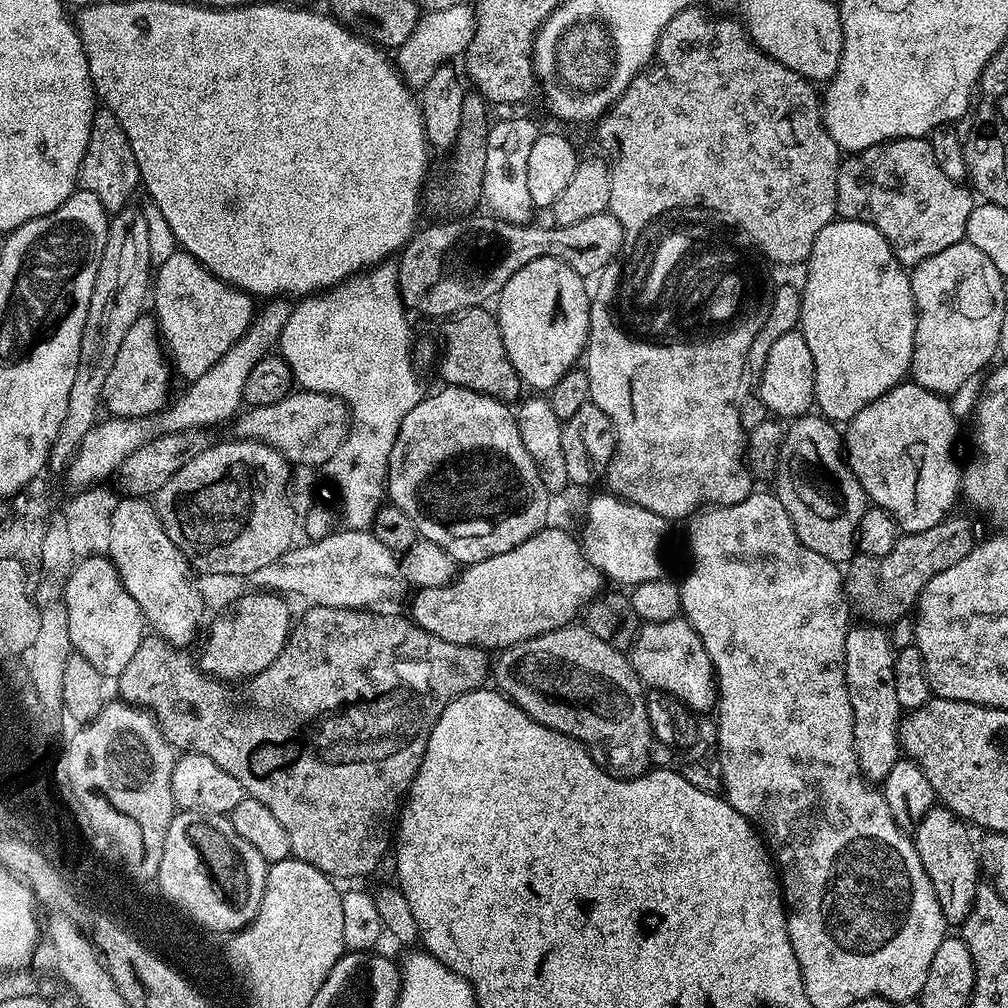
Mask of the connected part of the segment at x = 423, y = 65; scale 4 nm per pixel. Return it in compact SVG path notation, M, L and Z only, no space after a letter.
M465 2L462 6L450 6L450 10L424 12L414 28L414 34L410 34L410 38L406 38L406 42L402 42L402 46L394 52L394 63L399 68L401 76L404 77L404 83L413 90L424 88L439 67L455 61L455 56L460 58L467 53L474 38L475 29L476 10L471 3Z

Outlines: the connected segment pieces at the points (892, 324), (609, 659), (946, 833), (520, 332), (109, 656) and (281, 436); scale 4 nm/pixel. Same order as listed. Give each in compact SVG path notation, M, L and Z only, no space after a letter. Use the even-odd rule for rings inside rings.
M837 218L832 223L822 226L822 230L818 230L818 234L814 238L812 253L806 261L807 268L808 277L805 278L804 284L802 283L800 293L798 331L806 338L806 346L810 346L810 354L814 358L814 370L816 371L814 374L814 390L816 391L814 404L819 415L825 416L827 420L847 422L854 418L854 414L858 414L858 410L862 410L867 404L889 392L891 388L896 387L909 375L914 346L916 345L916 303L912 293L912 277L909 269L898 262L890 242L886 242L886 238L877 228L861 220L846 220L843 218Z
M573 622L518 645L510 645L495 657L494 680L495 676L495 687L522 711L530 714L530 718L562 734L573 736L591 752L597 764L607 768L612 775L635 778L649 771L653 763L654 735L647 714L645 685L640 683L631 659L615 644L602 642L602 638L598 638L587 626Z
M943 806L932 807L914 829L918 858L922 858L934 894L938 894L938 906L942 906L944 919L952 926L963 925L970 915L976 901L976 888L982 882L982 864L977 850L972 849L968 831L969 825Z
M555 256L538 257L522 266L508 282L500 289L495 301L494 315L500 324L502 342L506 346L506 354L514 366L521 381L528 384L537 393L547 393L566 373L581 363L588 347L588 323L590 314L590 288L586 285L585 277L575 273L565 262Z
M91 555L76 561L76 568L65 584L66 609L69 610L70 642L75 650L104 678L115 678L126 670L130 658L146 635L144 613L122 586L118 570L107 555Z
M293 390L273 404L245 407L231 421L230 426L232 426L231 435L235 439L261 440L264 444L270 445L271 448L277 448L286 457L289 465L310 467L316 470L319 469L319 464L320 467L327 465L328 460L338 452L338 446L342 446L342 442L348 436L350 417L347 406L337 396L327 396L321 392Z

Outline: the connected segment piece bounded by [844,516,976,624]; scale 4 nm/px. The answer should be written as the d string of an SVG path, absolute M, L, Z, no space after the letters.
M945 517L928 530L899 535L890 554L879 557L873 569L873 563L862 554L849 561L844 574L845 595L861 619L875 624L887 624L888 621L900 619L915 607L930 579L960 562L975 547L976 537L971 524L964 518L954 517Z

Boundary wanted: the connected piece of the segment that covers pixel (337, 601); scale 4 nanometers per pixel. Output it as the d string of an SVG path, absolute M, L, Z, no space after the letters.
M340 528L322 539L305 543L289 548L286 554L279 555L269 565L252 571L246 578L247 583L250 583L249 587L255 591L269 591L283 596L298 594L313 607L322 605L334 606L336 609L361 610L374 608L374 605L384 600L398 598L406 588L408 589L408 582L404 579L403 567L397 553L383 544L382 540L378 540L369 529Z

